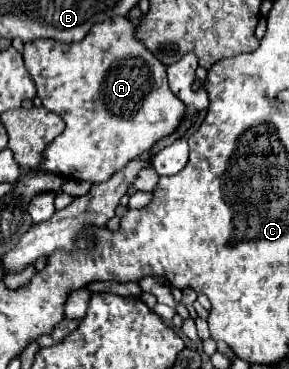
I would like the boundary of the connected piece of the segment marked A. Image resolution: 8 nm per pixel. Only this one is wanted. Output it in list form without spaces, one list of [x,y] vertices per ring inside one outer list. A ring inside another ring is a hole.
[[[110,18],[94,24],[82,42],[64,44],[58,40],[34,40],[24,44],[24,62],[36,82],[38,98],[42,106],[66,122],[66,130],[52,140],[44,150],[40,172],[62,174],[64,178],[84,182],[106,182],[110,174],[122,170],[126,162],[148,152],[158,140],[170,136],[182,120],[186,106],[178,100],[166,80],[166,66],[146,50],[146,46],[134,38],[134,26],[126,18]]]

